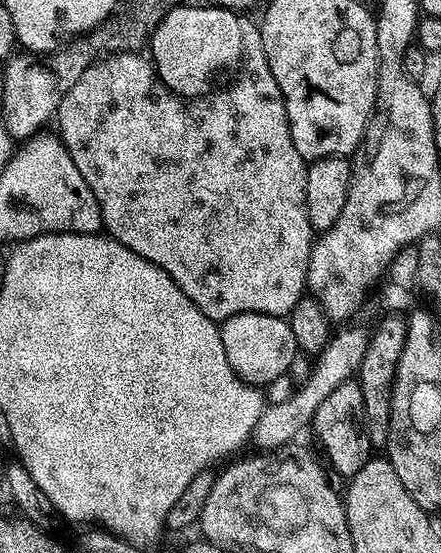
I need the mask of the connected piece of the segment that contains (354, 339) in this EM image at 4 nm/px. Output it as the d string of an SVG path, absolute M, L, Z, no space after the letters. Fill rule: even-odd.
M351 325L342 326L345 327L342 331L334 330L330 334L328 345L312 360L307 381L294 390L291 398L282 403L269 403L261 412L253 433L259 439L261 435L262 448L284 447L294 442L298 438L296 435L312 424L315 409L319 409L319 405L323 405L323 401L327 401L327 397L331 397L339 385L350 382L356 376L361 368L363 353L367 353L370 332L361 327L347 326Z

